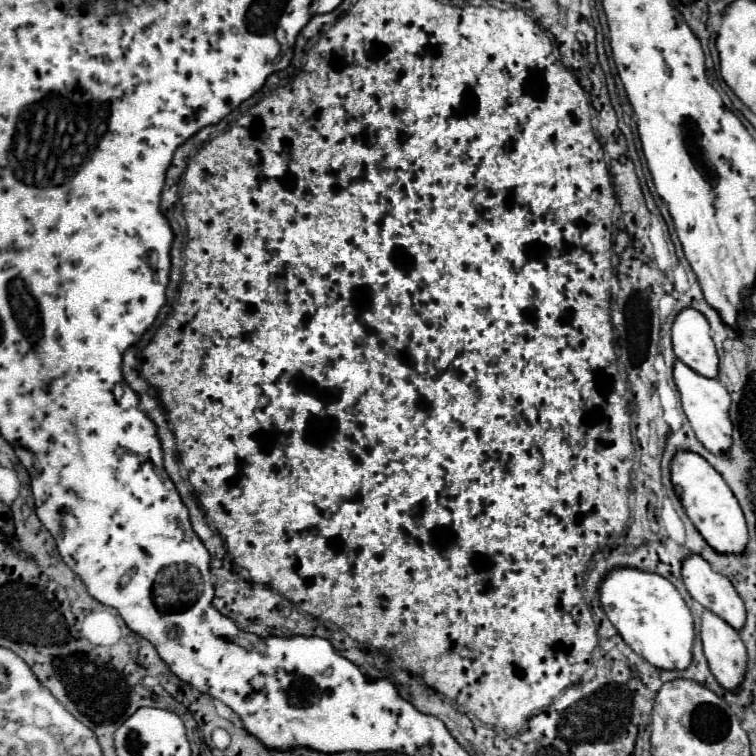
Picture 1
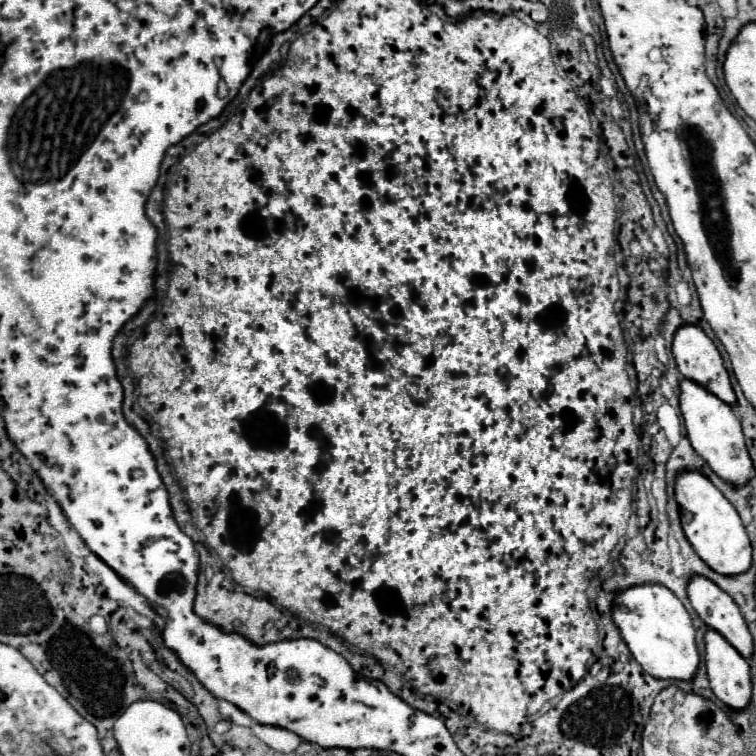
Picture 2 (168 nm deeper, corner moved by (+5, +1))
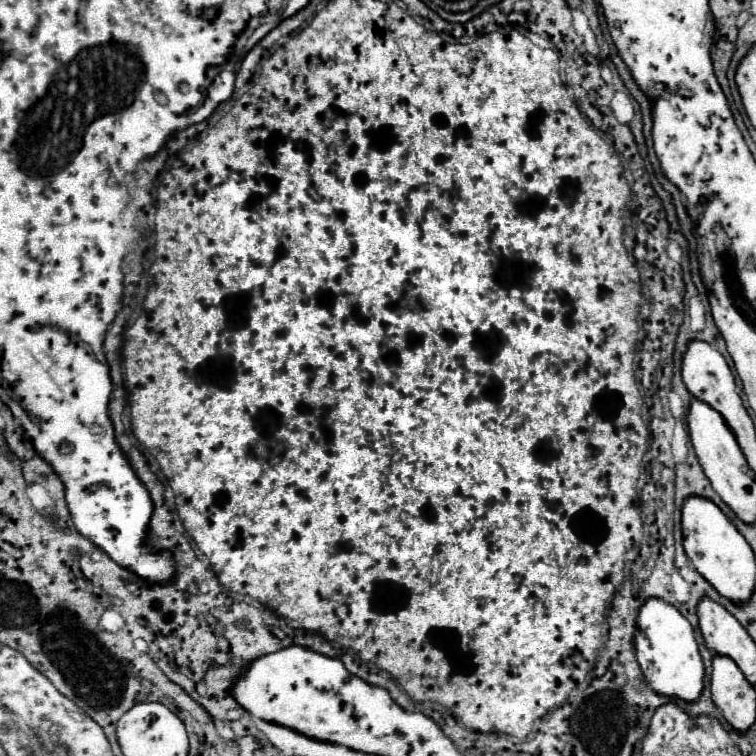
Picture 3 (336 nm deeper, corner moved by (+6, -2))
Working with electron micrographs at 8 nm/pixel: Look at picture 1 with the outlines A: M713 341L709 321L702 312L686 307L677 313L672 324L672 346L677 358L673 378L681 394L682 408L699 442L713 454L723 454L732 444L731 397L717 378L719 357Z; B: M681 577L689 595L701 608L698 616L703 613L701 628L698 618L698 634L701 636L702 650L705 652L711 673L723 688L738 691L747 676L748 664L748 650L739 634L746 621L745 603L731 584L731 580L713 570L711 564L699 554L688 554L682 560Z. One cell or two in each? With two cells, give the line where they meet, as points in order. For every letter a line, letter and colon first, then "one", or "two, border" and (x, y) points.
A: two, border (677, 359), (680, 359), (703, 375), (716, 377)
B: two, border (701, 609), (710, 609), (738, 631)

